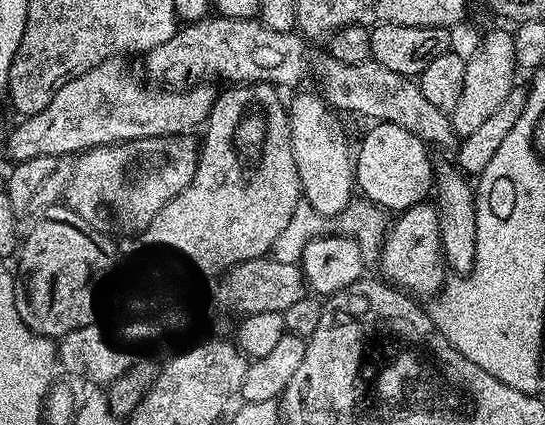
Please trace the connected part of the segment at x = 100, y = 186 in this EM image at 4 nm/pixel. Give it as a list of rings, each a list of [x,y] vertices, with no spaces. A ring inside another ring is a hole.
[[[169,135],[166,137],[143,137],[133,141],[118,141],[114,145],[99,145],[86,149],[75,158],[68,187],[64,190],[63,200],[69,209],[79,217],[95,222],[96,216],[103,209],[109,209],[116,216],[116,221],[124,229],[142,231],[194,179],[196,158],[198,156],[198,141],[192,135]]]

